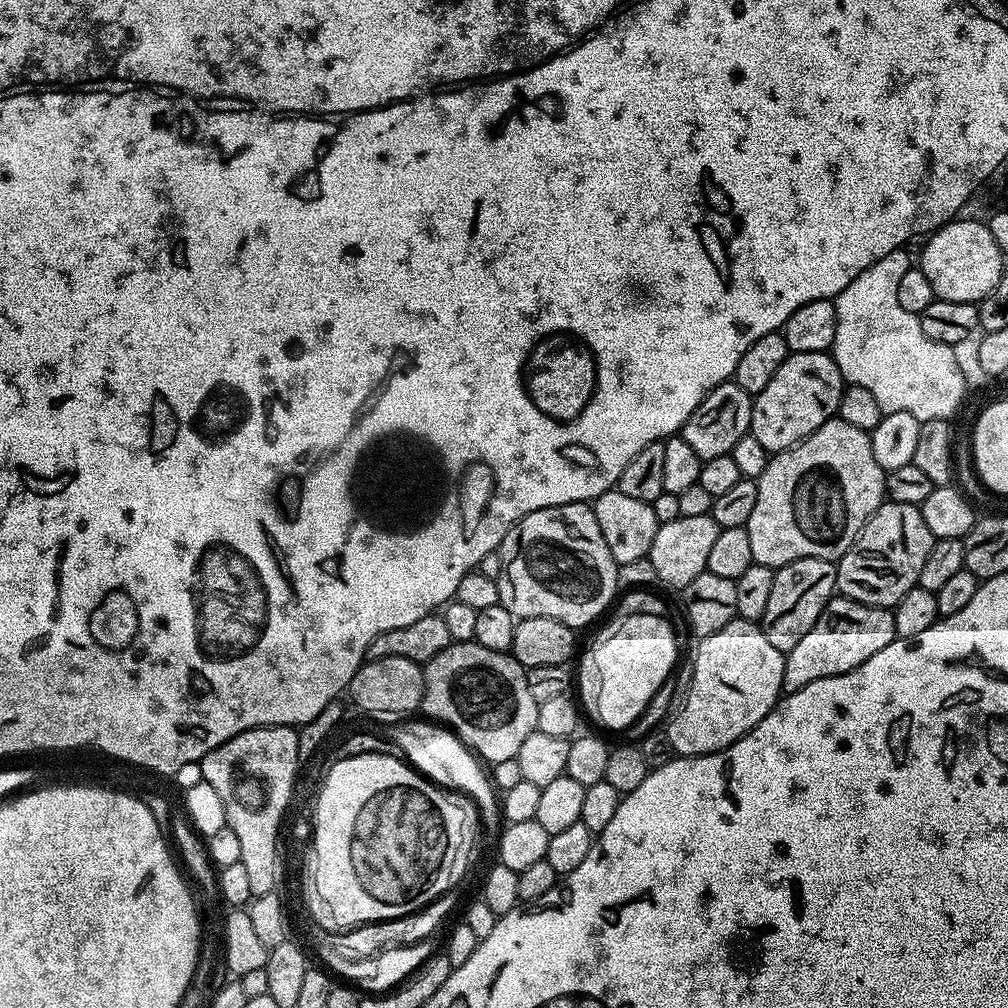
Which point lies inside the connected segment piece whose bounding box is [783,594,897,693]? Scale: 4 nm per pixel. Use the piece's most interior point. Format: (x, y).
(847, 632)

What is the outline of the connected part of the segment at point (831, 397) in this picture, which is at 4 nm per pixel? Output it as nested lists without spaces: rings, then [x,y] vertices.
[[[794,352],[778,366],[774,378],[766,382],[766,390],[755,393],[752,402],[750,434],[762,442],[770,454],[785,452],[804,440],[818,426],[833,419],[840,411],[840,399],[846,381],[828,352]]]

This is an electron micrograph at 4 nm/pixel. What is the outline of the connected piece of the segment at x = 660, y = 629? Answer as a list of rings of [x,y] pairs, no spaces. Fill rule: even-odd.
[[[634,614],[619,617],[615,622],[613,628],[597,634],[596,641],[580,660],[578,700],[587,715],[589,712],[597,716],[606,727],[627,730],[647,710],[655,692],[673,675],[676,636],[663,616]]]

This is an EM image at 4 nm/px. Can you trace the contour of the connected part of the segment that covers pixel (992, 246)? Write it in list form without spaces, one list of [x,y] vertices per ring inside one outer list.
[[[960,219],[949,220],[923,241],[925,242],[924,253],[921,254],[920,260],[918,256],[918,266],[926,274],[926,279],[930,282],[937,300],[976,304],[996,289],[1000,275],[1006,270],[1006,264],[1004,264],[1006,256],[998,250],[998,242],[994,242],[994,234],[990,234],[987,223],[980,221],[979,224],[976,220]]]

